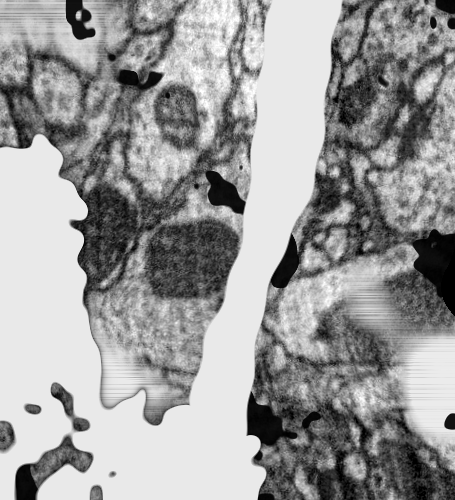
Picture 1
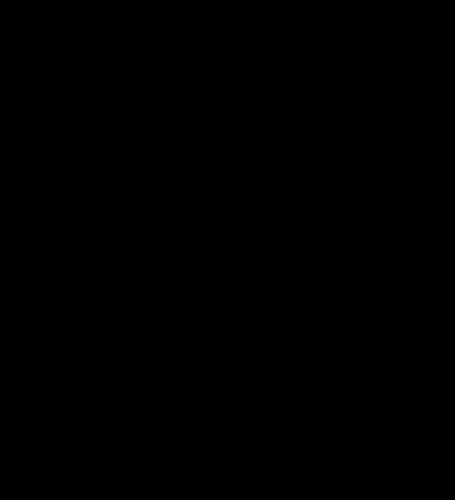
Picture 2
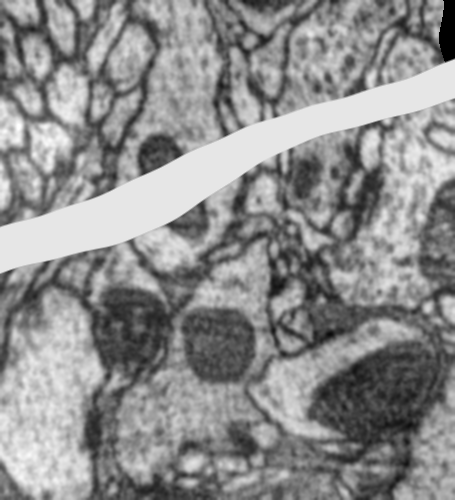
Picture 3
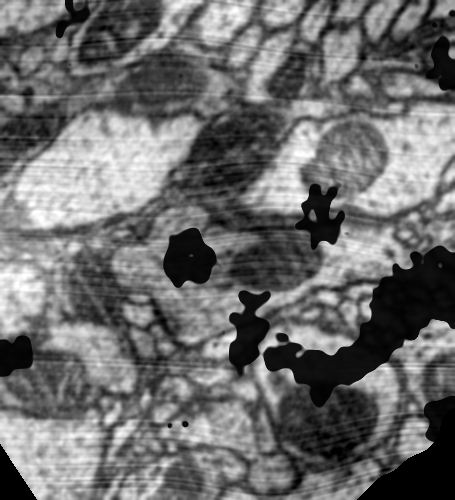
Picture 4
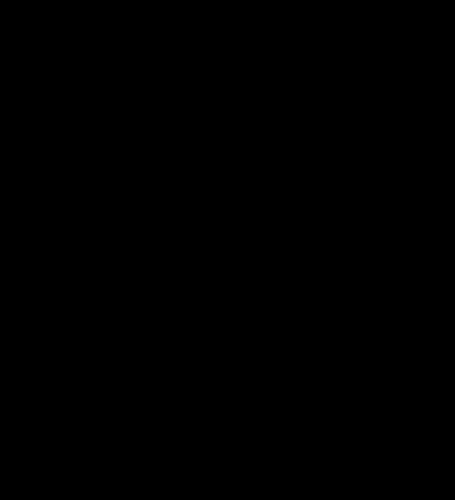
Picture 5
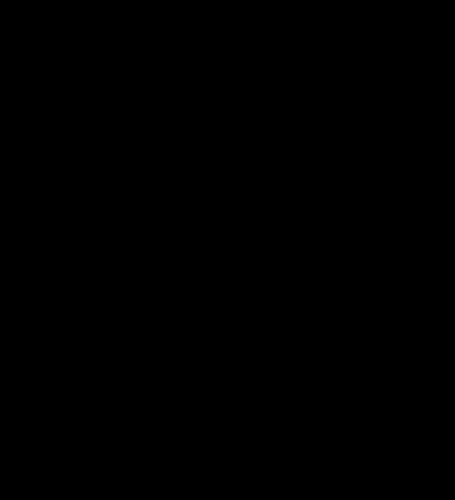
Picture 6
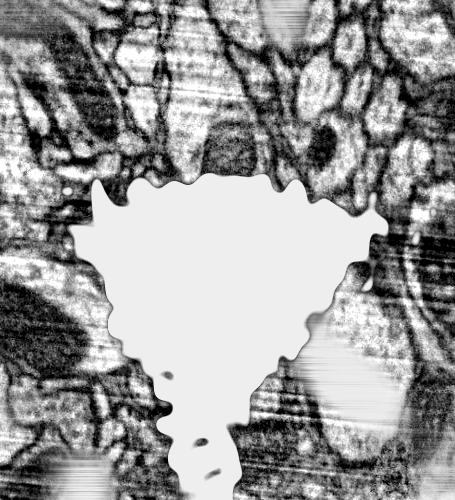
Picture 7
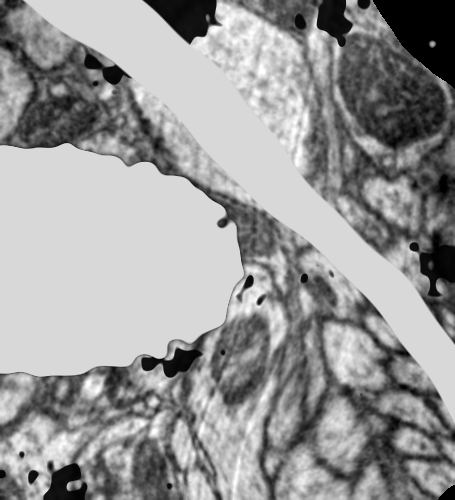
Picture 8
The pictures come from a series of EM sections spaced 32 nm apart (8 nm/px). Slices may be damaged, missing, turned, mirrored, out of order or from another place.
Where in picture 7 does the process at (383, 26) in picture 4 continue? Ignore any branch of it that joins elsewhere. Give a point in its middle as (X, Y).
(319, 24)

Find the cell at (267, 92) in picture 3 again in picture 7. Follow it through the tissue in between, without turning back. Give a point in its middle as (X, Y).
(105, 43)

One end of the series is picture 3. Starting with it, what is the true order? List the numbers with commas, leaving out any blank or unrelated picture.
3, 1, 8, 7, 4

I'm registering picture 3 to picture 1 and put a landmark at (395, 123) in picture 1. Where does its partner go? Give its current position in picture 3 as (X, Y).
(351, 193)

